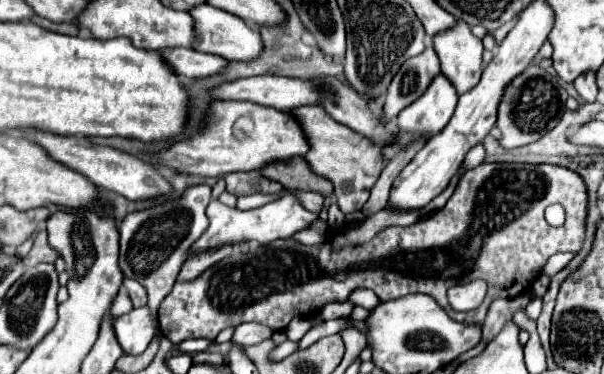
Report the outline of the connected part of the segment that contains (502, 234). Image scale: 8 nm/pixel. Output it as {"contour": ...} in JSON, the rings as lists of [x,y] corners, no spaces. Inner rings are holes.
{"contour":[[[479,164],[467,170],[449,202],[429,218],[421,218],[411,226],[389,226],[383,228],[373,240],[365,244],[345,244],[341,250],[333,250],[333,240],[327,238],[323,244],[305,246],[293,238],[275,240],[257,246],[255,252],[233,252],[221,262],[207,268],[201,276],[191,282],[175,282],[171,294],[163,300],[159,308],[161,332],[179,344],[189,338],[215,338],[223,328],[239,326],[243,322],[261,322],[273,330],[283,330],[293,316],[315,316],[329,302],[345,302],[355,288],[373,290],[383,302],[397,300],[407,294],[429,294],[433,296],[445,312],[463,324],[483,324],[487,308],[497,298],[515,298],[515,280],[527,280],[529,284],[539,276],[541,266],[549,256],[557,252],[577,252],[583,246],[585,236],[585,210],[587,210],[587,190],[583,180],[561,166],[551,164]],[[549,204],[561,204],[565,208],[565,224],[553,228],[545,222],[545,208]],[[477,234],[487,234],[481,238],[481,248],[477,256]],[[483,278],[489,286],[485,300],[479,308],[469,312],[457,312],[447,304],[447,290],[455,284],[465,284],[469,280]]]}

